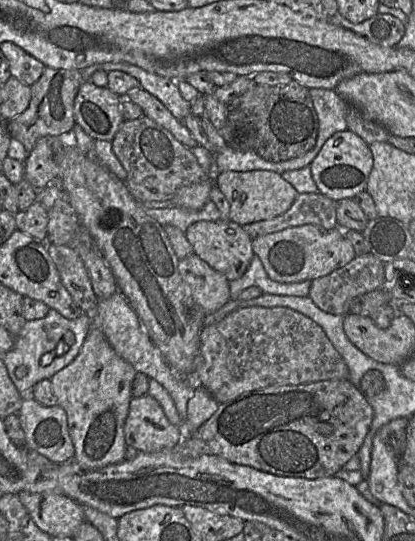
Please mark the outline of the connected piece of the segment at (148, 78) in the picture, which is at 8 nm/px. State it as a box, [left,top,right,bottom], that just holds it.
[81,62,191,122]

